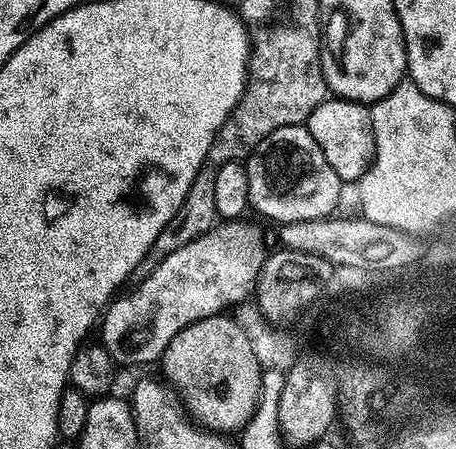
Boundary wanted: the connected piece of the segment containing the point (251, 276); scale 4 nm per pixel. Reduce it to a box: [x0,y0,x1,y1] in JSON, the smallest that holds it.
[99,220,263,365]

